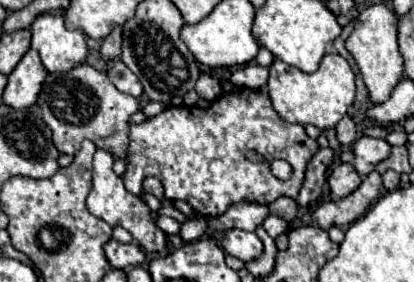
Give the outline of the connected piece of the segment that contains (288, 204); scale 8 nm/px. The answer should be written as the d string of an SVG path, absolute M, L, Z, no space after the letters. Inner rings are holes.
M279 197L277 201L273 201L269 205L269 211L271 211L271 215L281 217L281 219L285 219L289 223L289 229L287 229L287 233L289 233L291 231L291 223L297 217L297 203L293 199L289 199L289 197Z

